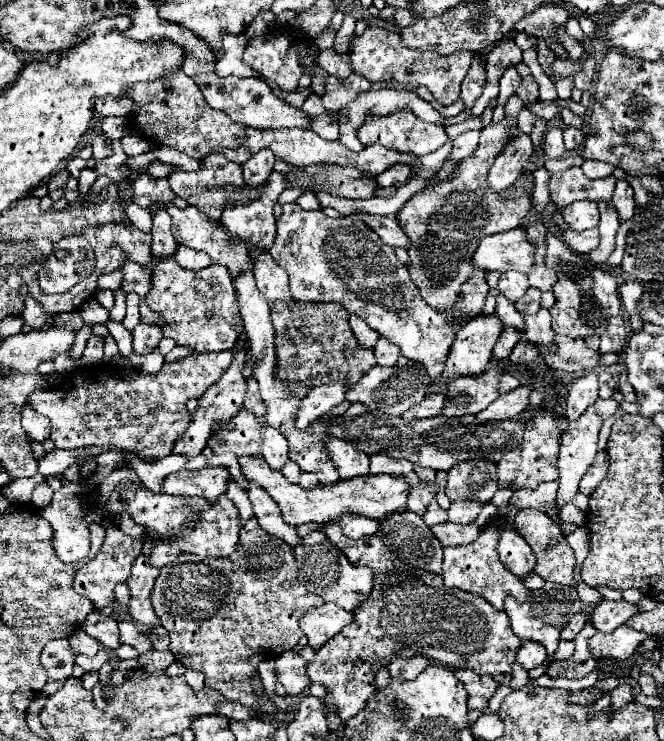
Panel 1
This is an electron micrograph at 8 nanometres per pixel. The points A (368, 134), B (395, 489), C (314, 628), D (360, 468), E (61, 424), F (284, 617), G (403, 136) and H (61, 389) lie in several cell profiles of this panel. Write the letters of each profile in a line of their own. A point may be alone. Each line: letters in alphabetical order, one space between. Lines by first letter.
A G
B
C
D
E H
F

